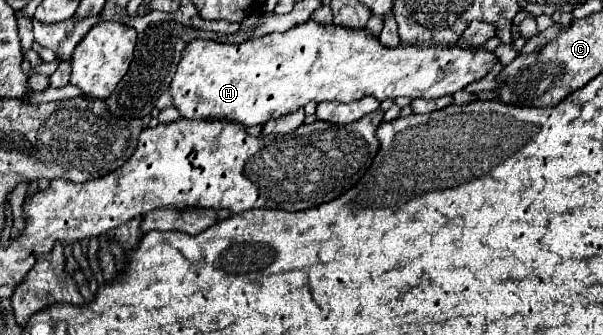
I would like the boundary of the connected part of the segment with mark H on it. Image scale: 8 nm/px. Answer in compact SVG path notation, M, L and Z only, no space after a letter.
M309 20L305 24L293 26L287 32L265 34L261 38L253 38L253 40L247 40L247 42L241 42L241 44L223 44L223 42L213 42L213 40L193 40L193 42L189 42L185 46L185 50L183 50L183 58L181 58L181 62L177 66L177 72L173 76L169 92L171 92L171 98L173 98L173 106L187 120L225 120L227 118L227 120L235 120L235 122L239 122L239 124L243 124L247 128L247 126L255 126L255 124L265 124L271 118L279 118L279 116L291 114L295 110L303 108L307 102L331 102L331 100L353 102L353 100L359 100L363 96L375 96L379 102L383 102L387 98L399 98L399 96L439 98L439 96L453 94L453 92L465 88L473 80L483 78L491 70L491 66L495 62L497 62L495 54L487 52L485 48L459 48L459 46L397 46L397 48L385 48L385 46L381 46L381 42L377 38L369 36L365 30L349 30L349 28L335 26L335 24L321 26L315 20Z

